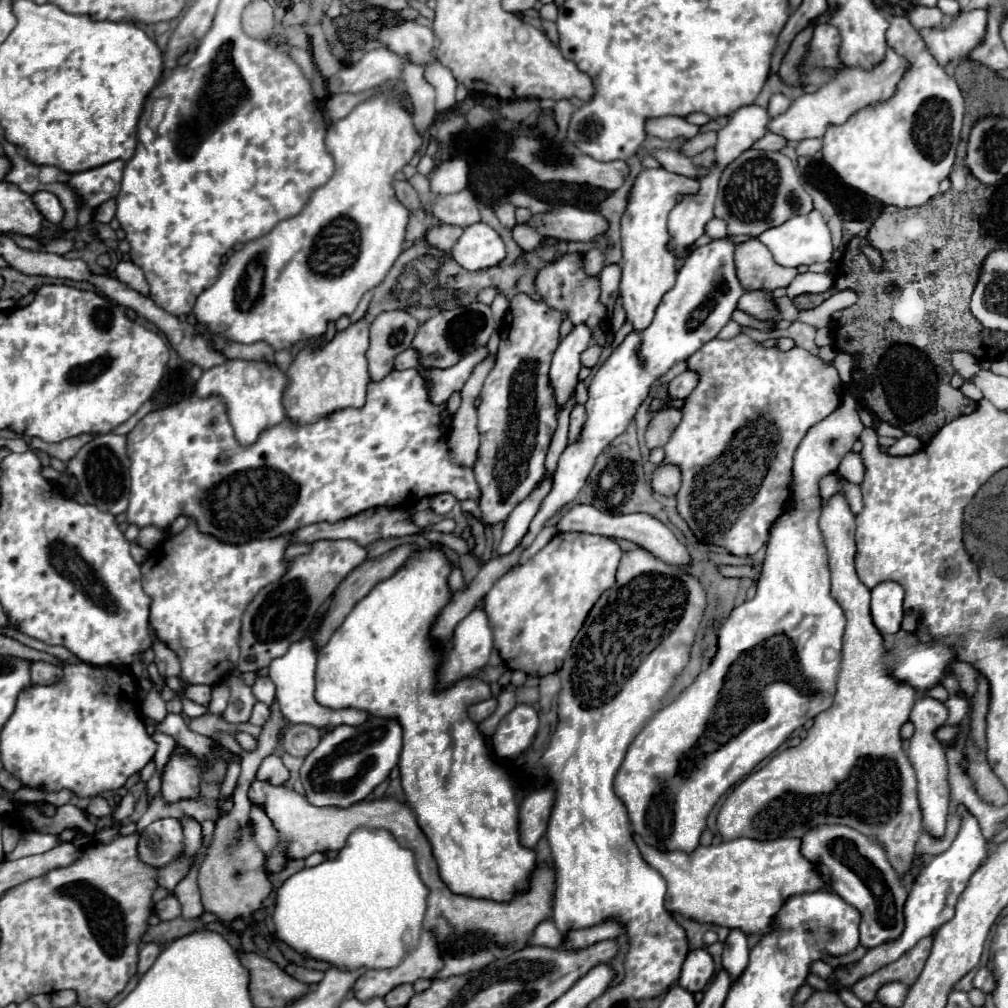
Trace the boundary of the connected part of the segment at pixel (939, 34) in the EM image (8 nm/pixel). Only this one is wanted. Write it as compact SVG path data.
M976 8L970 12L960 12L952 16L950 22L936 28L922 28L918 34L922 36L926 50L944 68L954 60L966 60L970 52L982 44L986 36L986 20L988 12L984 8Z

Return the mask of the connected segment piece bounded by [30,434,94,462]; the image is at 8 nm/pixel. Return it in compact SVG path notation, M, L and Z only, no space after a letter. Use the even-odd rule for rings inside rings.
M80 434L80 436L74 436L74 438L66 438L58 444L48 444L48 442L42 442L40 438L32 438L30 448L46 452L50 458L58 458L62 462L68 462L78 454L78 448L88 444L92 438L94 438L92 434Z

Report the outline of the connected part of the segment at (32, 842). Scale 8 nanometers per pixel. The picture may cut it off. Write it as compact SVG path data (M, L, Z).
M26 832L22 836L22 840L18 842L18 846L14 848L14 852L6 854L6 860L16 860L16 858L24 858L24 856L32 856L32 854L44 854L48 850L52 850L58 844L58 838L52 834L38 834L38 832Z

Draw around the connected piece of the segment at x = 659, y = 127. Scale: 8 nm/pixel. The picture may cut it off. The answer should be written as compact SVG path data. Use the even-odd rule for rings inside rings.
M664 116L664 118L648 120L646 130L650 136L662 138L662 140L678 140L678 138L692 140L702 132L700 126L694 126L680 116Z

